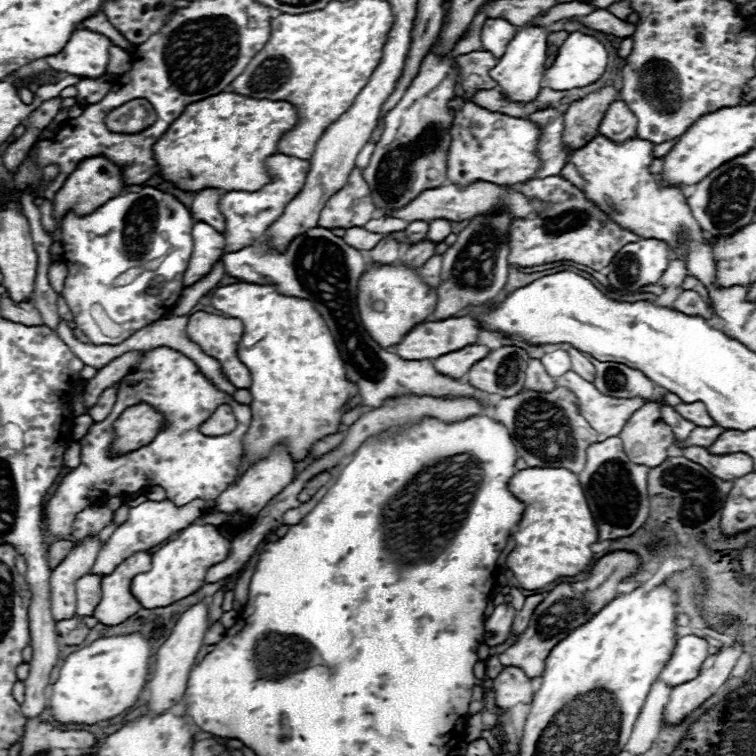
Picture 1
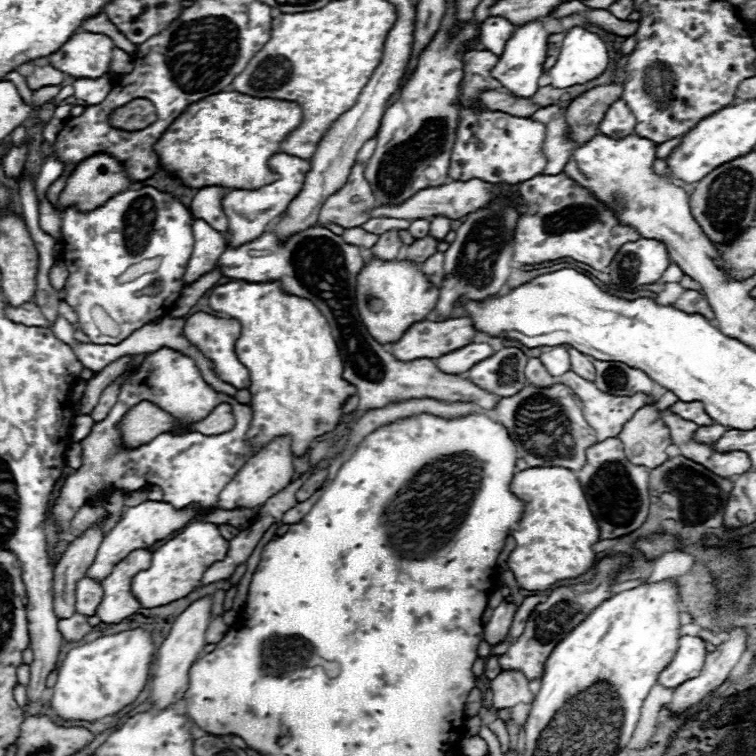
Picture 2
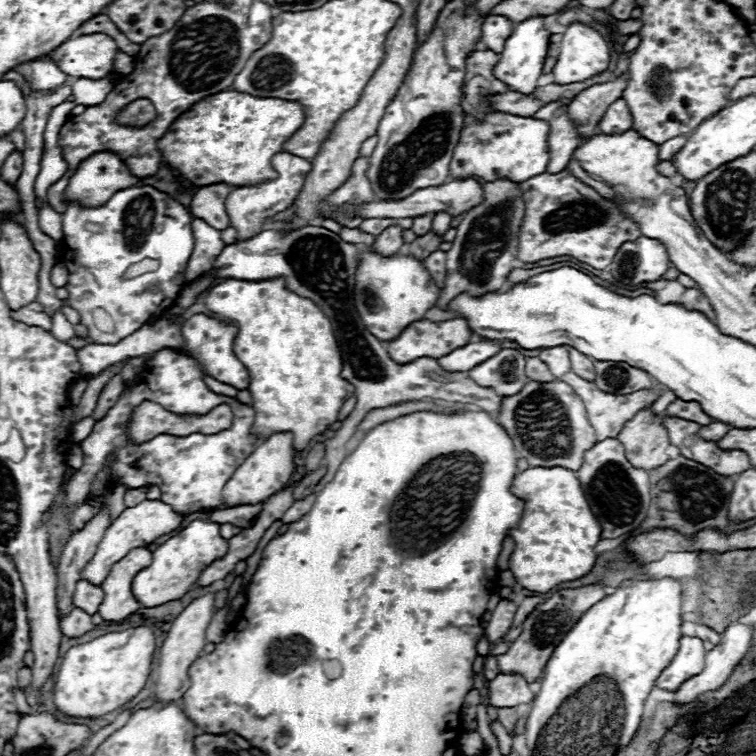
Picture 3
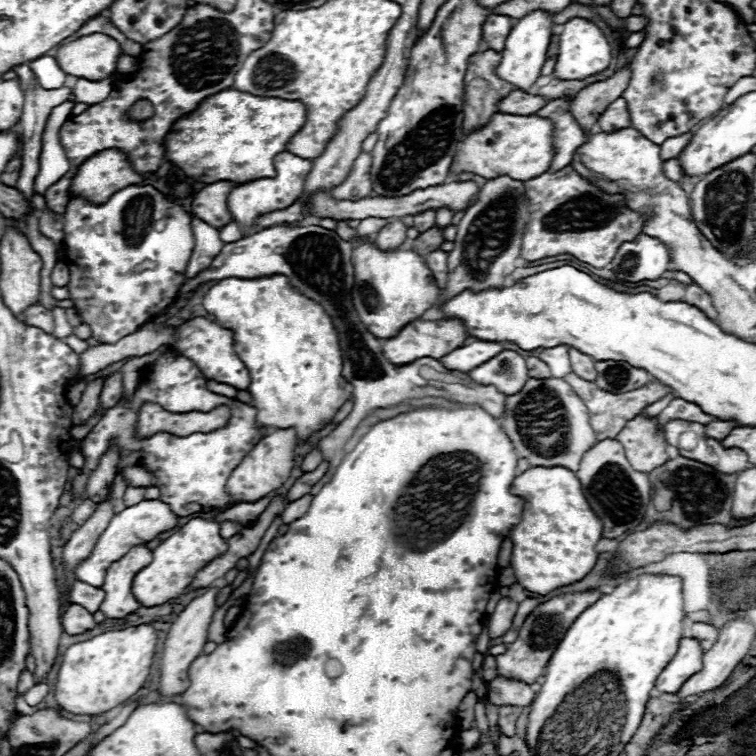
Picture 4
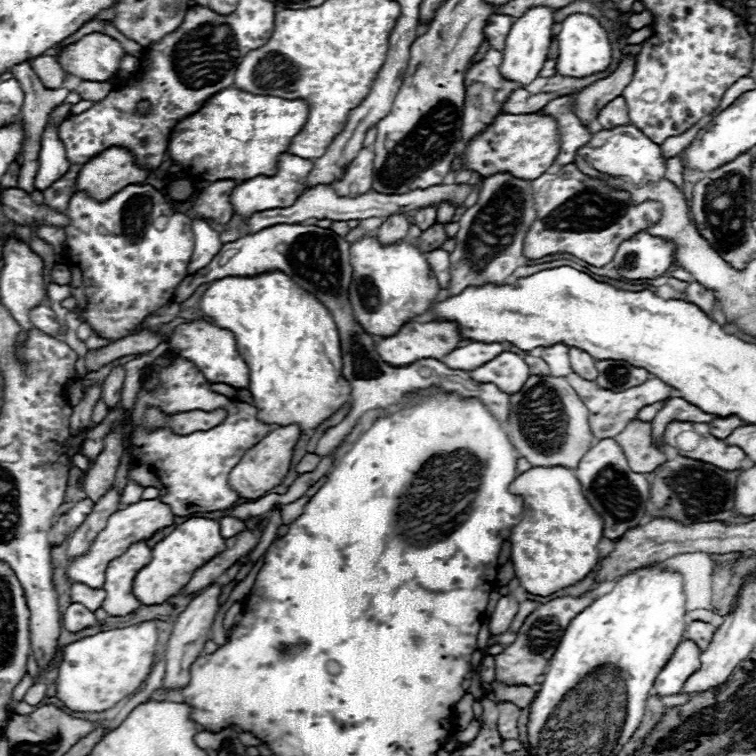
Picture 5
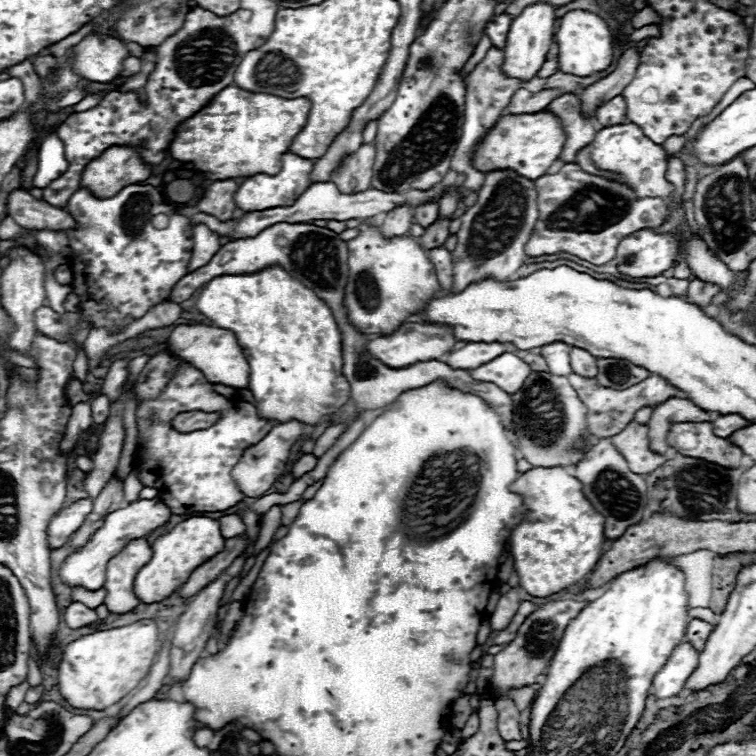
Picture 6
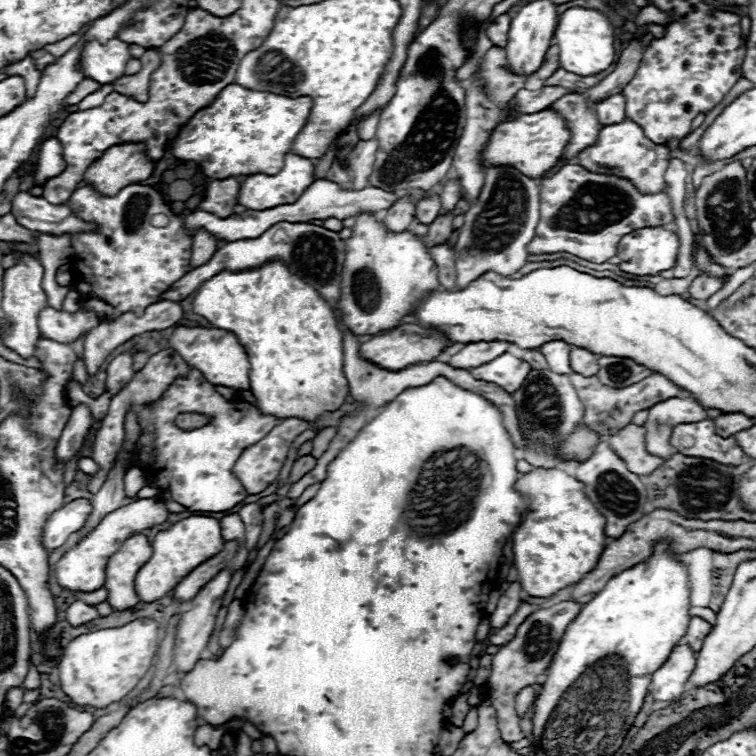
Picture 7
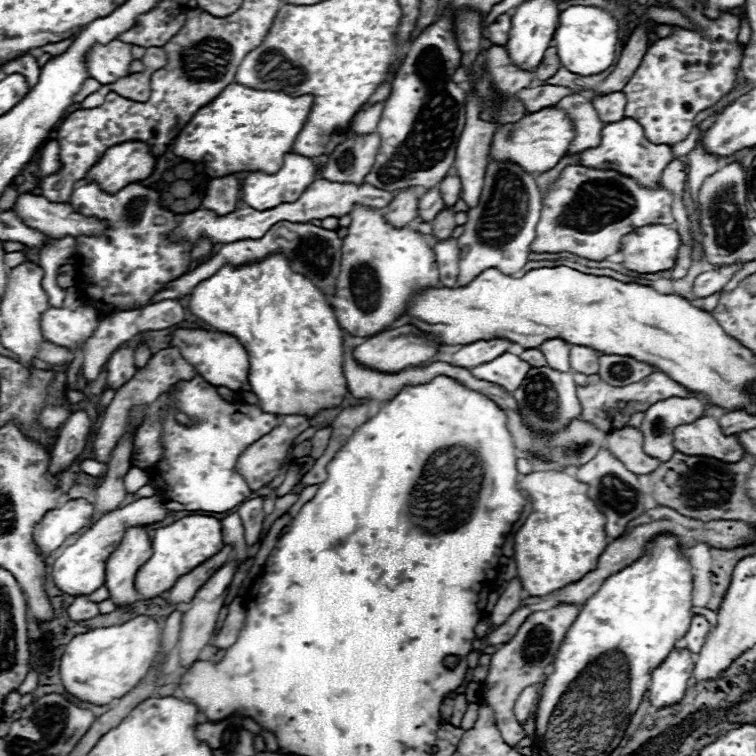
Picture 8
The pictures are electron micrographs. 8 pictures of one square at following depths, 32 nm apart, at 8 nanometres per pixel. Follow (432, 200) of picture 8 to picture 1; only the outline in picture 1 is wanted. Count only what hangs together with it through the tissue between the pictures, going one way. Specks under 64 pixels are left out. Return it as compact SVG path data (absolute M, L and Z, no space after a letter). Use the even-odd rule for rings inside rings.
M412 222L412 224L404 230L410 246L416 244L416 242L420 242L420 240L424 240L424 238L426 238L426 232L428 232L428 222Z

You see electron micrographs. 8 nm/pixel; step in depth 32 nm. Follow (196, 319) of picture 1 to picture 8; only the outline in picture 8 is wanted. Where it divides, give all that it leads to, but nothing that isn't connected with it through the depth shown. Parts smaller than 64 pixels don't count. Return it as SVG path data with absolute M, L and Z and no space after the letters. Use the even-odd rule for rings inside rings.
M178 328L170 344L178 348L182 356L188 360L188 364L192 364L210 384L226 386L230 390L248 390L248 368L250 368L248 354L234 336L226 332L216 332L216 330Z

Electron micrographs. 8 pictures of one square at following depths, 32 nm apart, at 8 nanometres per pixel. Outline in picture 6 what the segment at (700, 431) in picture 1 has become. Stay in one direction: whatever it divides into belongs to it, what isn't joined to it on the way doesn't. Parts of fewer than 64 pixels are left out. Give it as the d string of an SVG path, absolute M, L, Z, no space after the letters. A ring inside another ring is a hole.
M728 414L728 416L718 416L714 422L712 422L712 430L716 436L720 438L728 438L734 430L738 428L746 428L750 422L744 420L742 416L738 414Z

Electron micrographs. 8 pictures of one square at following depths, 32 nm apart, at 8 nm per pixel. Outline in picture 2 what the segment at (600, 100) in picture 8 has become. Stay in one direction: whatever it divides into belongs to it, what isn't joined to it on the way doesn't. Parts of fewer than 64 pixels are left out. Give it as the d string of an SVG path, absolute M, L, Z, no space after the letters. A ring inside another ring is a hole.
M616 100L610 104L606 116L600 122L600 134L610 138L624 138L634 132L634 126L636 126L636 118L632 116L626 102Z

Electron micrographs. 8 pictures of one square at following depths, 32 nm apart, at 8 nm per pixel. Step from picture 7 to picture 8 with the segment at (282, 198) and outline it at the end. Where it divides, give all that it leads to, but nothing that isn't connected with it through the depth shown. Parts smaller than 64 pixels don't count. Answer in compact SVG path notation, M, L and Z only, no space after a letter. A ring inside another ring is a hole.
M286 154L284 166L276 174L250 172L242 182L240 198L250 208L274 208L284 200L298 200L316 176L316 166L310 158Z

